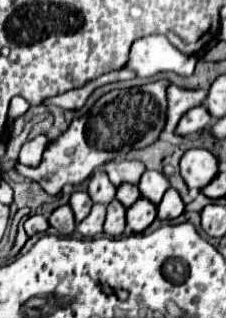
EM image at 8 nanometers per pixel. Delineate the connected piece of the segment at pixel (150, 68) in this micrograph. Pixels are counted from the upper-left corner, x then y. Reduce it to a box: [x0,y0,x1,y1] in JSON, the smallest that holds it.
[126,36,198,78]

